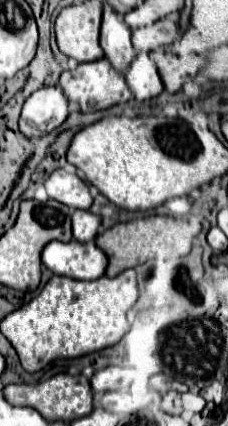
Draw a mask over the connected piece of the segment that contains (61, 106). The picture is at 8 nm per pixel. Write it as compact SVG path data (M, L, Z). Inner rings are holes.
M45 87L33 93L21 111L19 129L25 137L41 137L57 129L65 123L69 117L69 101L63 93L63 89L57 87Z

